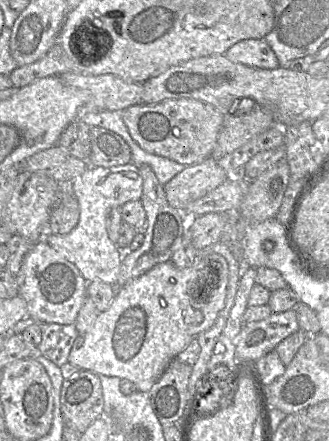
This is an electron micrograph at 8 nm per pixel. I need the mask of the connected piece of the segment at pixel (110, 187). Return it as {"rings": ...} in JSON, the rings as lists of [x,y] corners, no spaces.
{"rings":[[[132,162],[110,168],[90,166],[76,177],[68,188],[79,203],[79,221],[71,232],[63,235],[48,233],[43,240],[73,263],[86,282],[101,280],[116,285],[121,259],[118,246],[108,237],[106,216],[111,208],[120,208],[129,201],[141,200],[143,179],[139,168]]]}

